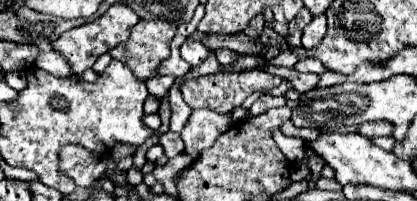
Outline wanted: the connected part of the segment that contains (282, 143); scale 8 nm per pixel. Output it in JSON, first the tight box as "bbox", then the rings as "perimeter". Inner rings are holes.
{"bbox":[273,129,306,163],"perimeter":[[[279,129],[274,130],[273,138],[276,145],[292,163],[301,162],[306,156],[304,142],[295,137],[285,136]]]}

